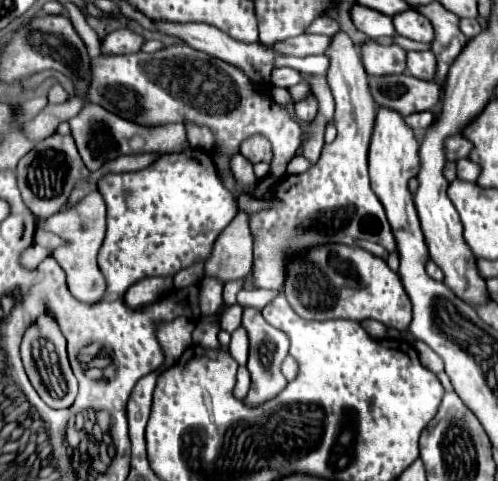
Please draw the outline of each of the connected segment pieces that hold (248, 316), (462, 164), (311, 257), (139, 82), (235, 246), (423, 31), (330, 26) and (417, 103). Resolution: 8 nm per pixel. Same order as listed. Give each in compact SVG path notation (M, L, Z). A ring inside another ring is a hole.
M244 308L242 328L246 328L248 340L250 340L248 370L250 370L250 376L252 376L252 386L250 386L250 392L246 396L246 404L256 406L258 402L266 402L266 398L274 398L274 394L278 394L288 384L286 378L280 372L280 364L282 364L282 360L288 354L290 340L288 340L288 336L282 330L274 328L272 324L268 324L258 308Z
M458 160L458 178L462 180L470 180L470 182L476 182L478 176L480 176L480 166L472 160Z
M322 246L322 250L294 260L284 292L294 312L306 320L350 318L362 322L372 318L396 330L406 330L412 320L412 302L400 276L382 258L356 246Z
M188 44L164 46L154 54L126 54L126 56L98 56L92 58L92 82L88 98L106 110L140 126L164 126L174 122L190 122L206 126L214 134L214 164L216 168L230 168L230 158L240 152L240 144L250 136L264 136L272 144L270 174L280 177L286 173L290 158L302 142L302 128L292 120L286 106L272 98L272 88L254 82L244 70L210 58ZM162 66L172 66L174 72L164 78ZM214 70L216 74L210 74ZM198 76L204 76L200 82Z
M238 212L224 234L218 236L214 252L204 264L204 276L228 284L252 270L252 234L246 218L246 212Z
M408 8L402 14L396 14L394 28L396 28L396 34L400 34L404 38L410 38L416 42L426 42L426 44L434 42L432 22L424 14L420 14L418 10Z
M322 16L322 18L316 18L316 20L310 24L310 30L306 30L306 32L334 36L334 34L338 34L338 32L340 32L340 24L338 24L336 20L332 20L332 18Z
M400 74L400 76L382 76L382 78L374 76L370 80L370 92L374 96L374 102L382 102L382 106L394 106L394 110L398 110L402 116L408 116L408 114L432 110L434 106L438 106L442 88L436 82L426 82L410 74Z

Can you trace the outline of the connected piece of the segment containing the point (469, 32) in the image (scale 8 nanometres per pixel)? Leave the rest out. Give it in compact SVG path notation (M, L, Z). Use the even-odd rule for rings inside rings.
M462 18L460 20L460 30L466 34L466 38L474 38L482 32L482 26L478 20L468 20L468 18Z

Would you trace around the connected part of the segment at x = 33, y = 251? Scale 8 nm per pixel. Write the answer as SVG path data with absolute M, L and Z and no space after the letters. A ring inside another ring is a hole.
M32 246L32 248L26 250L26 254L22 254L22 262L24 262L28 268L36 268L38 262L46 256L46 252L48 252L48 250L44 250L44 248L40 248L40 246Z

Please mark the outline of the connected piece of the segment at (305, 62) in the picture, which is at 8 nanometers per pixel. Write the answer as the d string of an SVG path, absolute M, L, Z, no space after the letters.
M278 54L274 58L274 68L288 66L296 68L304 74L316 74L316 76L326 76L330 60L326 54L316 54L316 56L288 56L288 54Z

